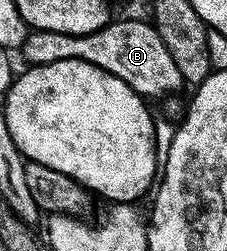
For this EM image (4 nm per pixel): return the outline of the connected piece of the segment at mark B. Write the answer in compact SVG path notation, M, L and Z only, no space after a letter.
M117 20L95 30L86 36L72 36L58 32L30 31L28 38L21 43L20 55L25 55L25 64L50 64L56 60L82 60L99 66L99 70L107 70L107 74L115 74L127 82L143 98L149 96L168 97L180 93L183 81L179 74L179 66L171 58L167 46L163 46L163 38L159 38L157 29L152 23L141 20Z

